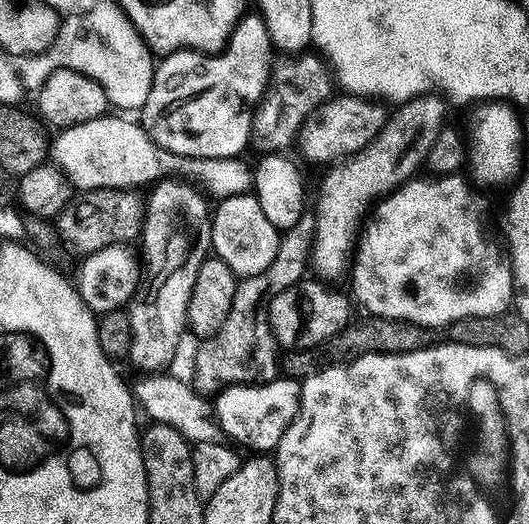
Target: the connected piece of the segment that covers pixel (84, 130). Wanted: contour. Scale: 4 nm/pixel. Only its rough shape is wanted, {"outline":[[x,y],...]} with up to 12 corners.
{"outline":[[141,123],[63,127],[48,158],[73,189],[151,185],[176,167],[217,199],[247,193],[240,158],[184,158]]}

